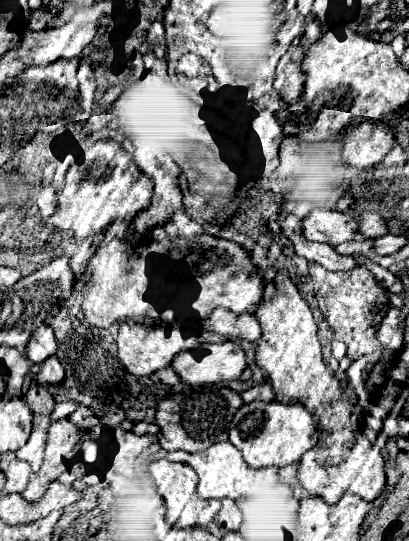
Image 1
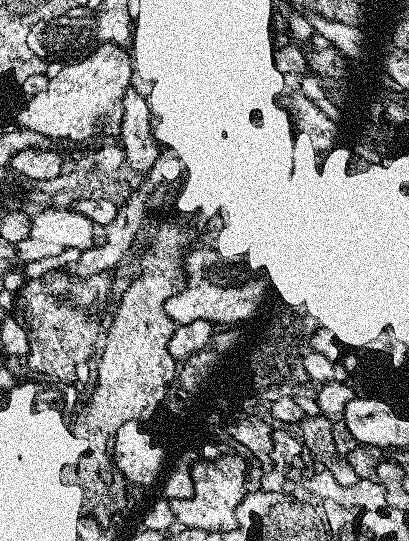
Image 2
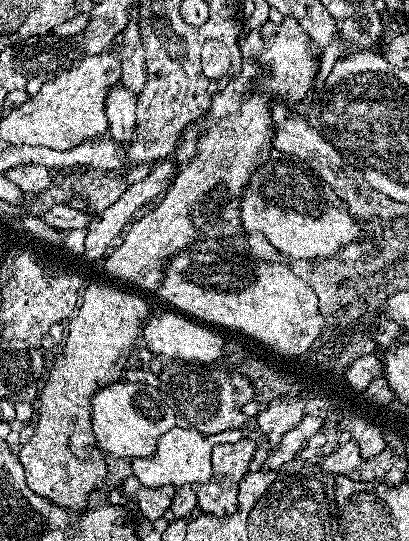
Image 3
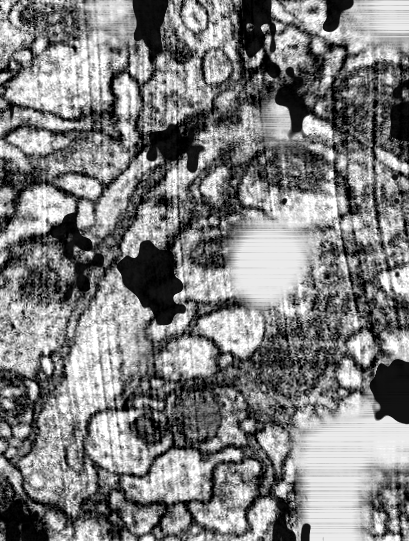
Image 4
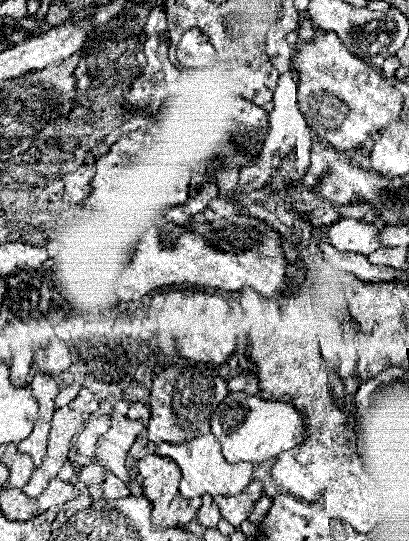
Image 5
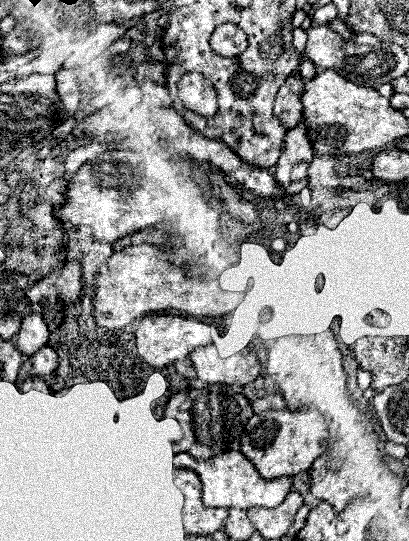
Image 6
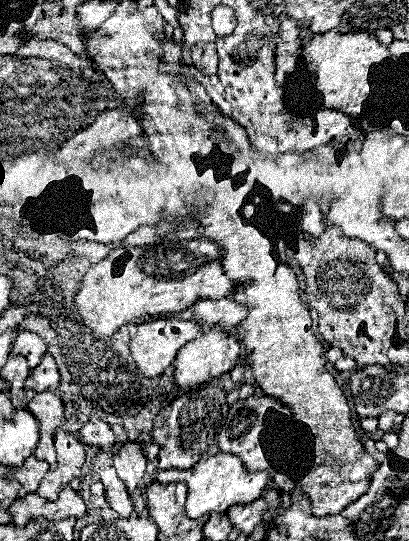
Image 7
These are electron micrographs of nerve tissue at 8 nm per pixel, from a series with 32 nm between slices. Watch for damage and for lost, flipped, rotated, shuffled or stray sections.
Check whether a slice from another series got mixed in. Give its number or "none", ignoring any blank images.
none

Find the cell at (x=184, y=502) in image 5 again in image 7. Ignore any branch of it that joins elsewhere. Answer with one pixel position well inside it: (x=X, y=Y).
(x=176, y=536)

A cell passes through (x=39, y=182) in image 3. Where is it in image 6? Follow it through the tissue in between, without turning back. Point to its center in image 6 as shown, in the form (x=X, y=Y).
(x=393, y=167)

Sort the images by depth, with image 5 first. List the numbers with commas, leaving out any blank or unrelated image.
5, 1, 6, 2, 4, 3, 7

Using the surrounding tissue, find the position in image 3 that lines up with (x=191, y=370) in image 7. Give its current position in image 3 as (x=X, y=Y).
(x=202, y=347)

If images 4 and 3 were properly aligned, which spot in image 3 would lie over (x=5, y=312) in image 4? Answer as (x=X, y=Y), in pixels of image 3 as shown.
(x=23, y=276)

